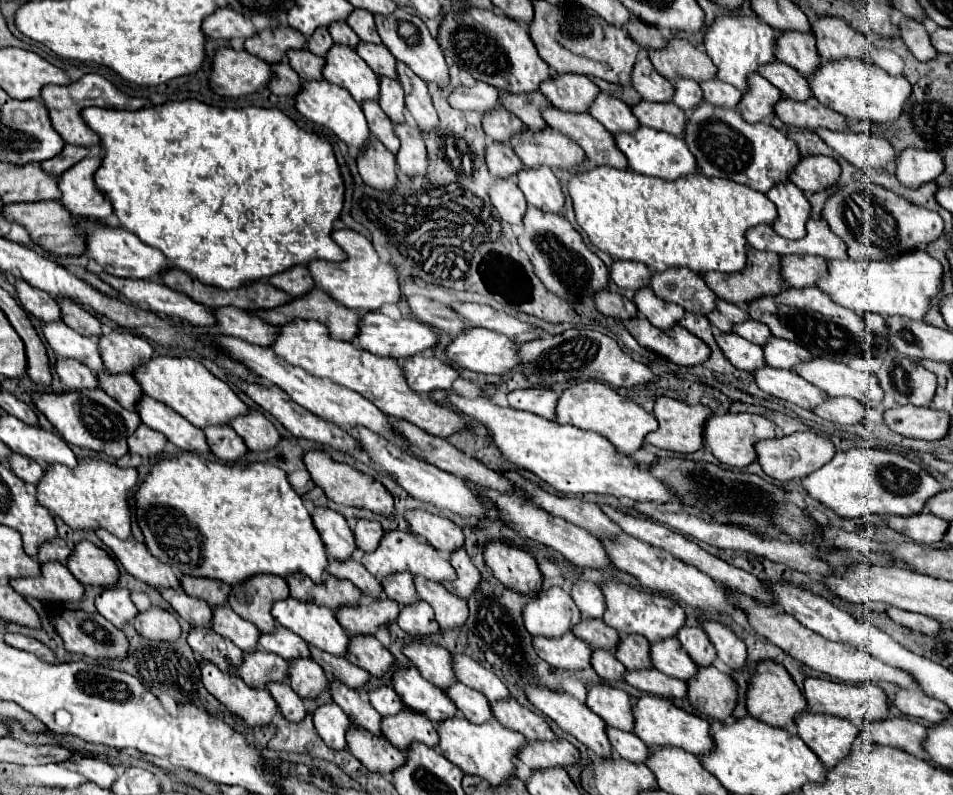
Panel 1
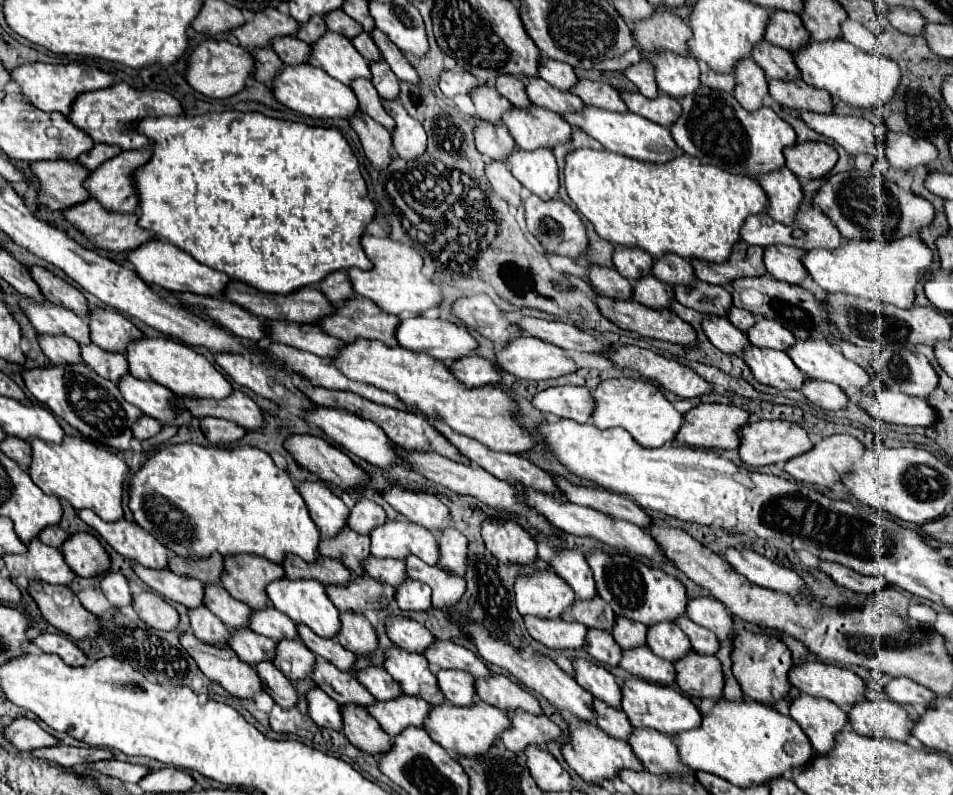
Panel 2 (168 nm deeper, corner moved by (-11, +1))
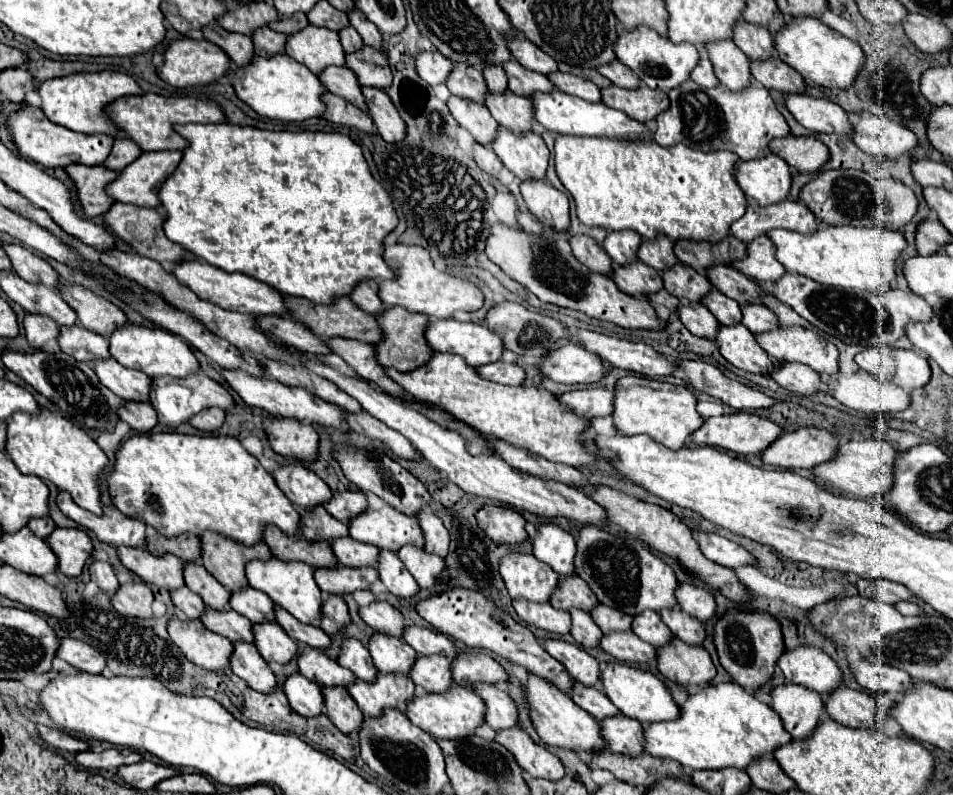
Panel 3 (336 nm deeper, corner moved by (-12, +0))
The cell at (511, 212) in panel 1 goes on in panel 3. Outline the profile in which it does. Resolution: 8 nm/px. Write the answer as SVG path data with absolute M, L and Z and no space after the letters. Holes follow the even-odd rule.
M474 143L474 161L482 171L486 171L492 177L496 177L496 173L502 167L502 161L498 159L498 155L490 147L484 147L480 143Z

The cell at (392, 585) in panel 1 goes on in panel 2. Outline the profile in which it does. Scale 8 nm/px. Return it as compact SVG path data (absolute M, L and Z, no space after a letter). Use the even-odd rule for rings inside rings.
M369 556L369 560L365 562L365 572L383 582L383 584L391 584L397 588L397 584L403 584L407 580L407 572L405 572L405 562L401 560L379 560L379 558L373 558Z

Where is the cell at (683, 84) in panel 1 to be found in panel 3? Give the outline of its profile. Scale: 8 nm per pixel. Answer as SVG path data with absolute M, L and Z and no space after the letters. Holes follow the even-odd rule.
M638 25L634 31L620 31L618 41L614 43L614 55L622 65L630 67L630 71L634 71L646 87L662 89L664 93L686 81L690 77L690 71L698 63L698 49L694 45L672 43L670 39L658 35L654 29L644 25Z

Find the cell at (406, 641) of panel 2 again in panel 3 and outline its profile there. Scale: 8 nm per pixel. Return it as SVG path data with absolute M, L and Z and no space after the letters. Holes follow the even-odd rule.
M372 601L370 605L360 607L358 613L366 625L370 625L374 631L380 631L386 635L402 637L402 631L408 625L406 619L402 617L402 613L386 601Z

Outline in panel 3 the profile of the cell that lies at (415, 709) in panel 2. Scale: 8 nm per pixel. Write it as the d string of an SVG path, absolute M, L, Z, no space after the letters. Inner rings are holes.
M378 673L376 681L354 681L348 693L358 703L364 717L378 717L384 707L402 709L414 697L414 683L404 673Z

